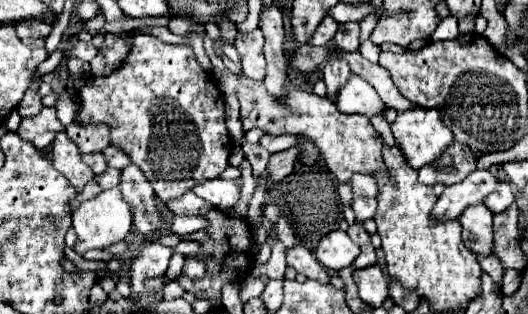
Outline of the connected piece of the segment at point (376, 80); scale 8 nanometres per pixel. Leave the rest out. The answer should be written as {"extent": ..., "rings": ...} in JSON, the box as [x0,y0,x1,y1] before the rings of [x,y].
{"extent":[343,52,413,112],"rings":[[[343,52],[343,56],[345,56],[351,72],[365,78],[377,90],[381,100],[385,100],[385,104],[389,108],[395,108],[397,112],[405,112],[413,106],[405,96],[401,96],[401,92],[397,90],[397,86],[393,84],[391,76],[385,68],[381,68],[379,64],[371,64],[359,52],[349,52],[349,54]]]}

